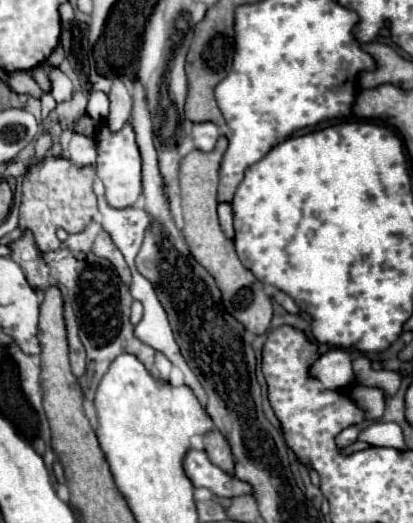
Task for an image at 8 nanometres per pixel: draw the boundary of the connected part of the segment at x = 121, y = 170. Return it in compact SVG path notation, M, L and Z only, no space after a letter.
M123 126L119 132L99 128L97 136L97 176L105 184L105 196L109 206L123 210L133 206L141 196L141 158L135 144L135 132L131 126Z

